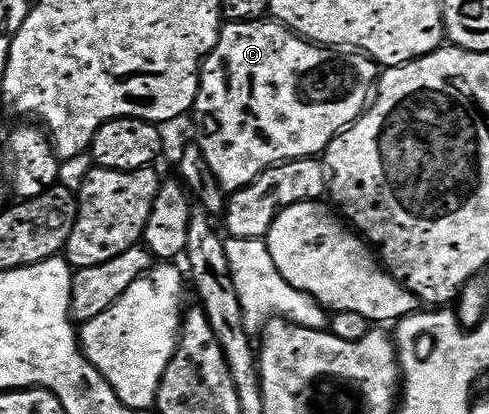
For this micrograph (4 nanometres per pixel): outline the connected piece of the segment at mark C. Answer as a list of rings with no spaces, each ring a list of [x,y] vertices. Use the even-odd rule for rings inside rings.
[[[230,21],[223,26],[218,35],[216,45],[210,50],[210,55],[202,63],[202,73],[198,77],[198,96],[192,108],[194,123],[198,126],[196,141],[202,146],[204,157],[214,170],[214,176],[218,178],[223,191],[233,193],[244,189],[260,173],[264,173],[269,167],[277,163],[287,163],[293,159],[313,159],[325,152],[326,146],[333,141],[341,131],[354,124],[364,114],[372,96],[376,91],[376,84],[380,78],[379,64],[375,63],[369,55],[361,53],[347,53],[342,49],[319,47],[316,43],[310,43],[301,35],[295,35],[289,27],[282,26],[277,21]]]

